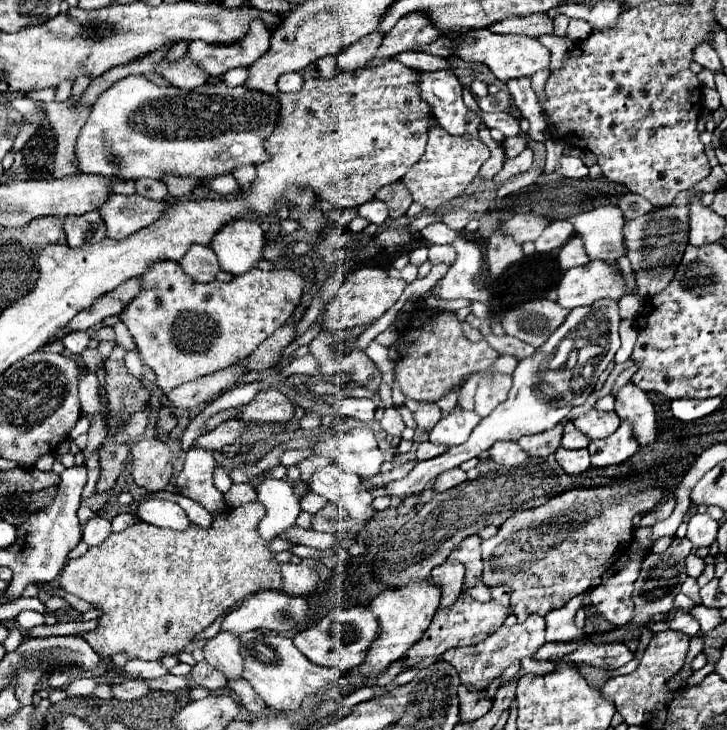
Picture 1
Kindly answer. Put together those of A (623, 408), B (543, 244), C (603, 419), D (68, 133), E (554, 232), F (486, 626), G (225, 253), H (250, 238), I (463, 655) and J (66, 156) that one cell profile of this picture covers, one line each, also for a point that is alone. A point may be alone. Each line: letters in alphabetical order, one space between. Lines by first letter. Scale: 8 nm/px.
A
B E
C
D J
F
G H
I

